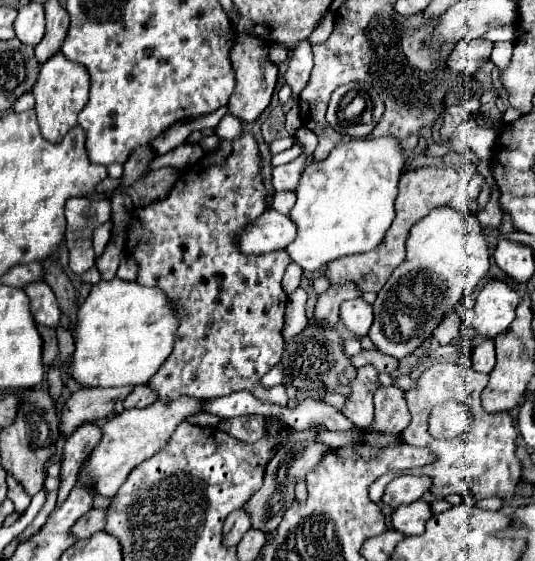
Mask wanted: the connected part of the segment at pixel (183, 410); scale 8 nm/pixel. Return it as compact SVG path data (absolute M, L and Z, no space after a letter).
M181 396L177 400L157 400L147 408L131 408L107 420L103 426L103 438L95 446L83 470L83 476L79 476L79 480L89 484L93 482L97 494L115 496L117 490L127 480L129 472L135 470L135 466L139 466L147 458L151 458L161 446L165 446L181 422L185 422L189 416L197 416L203 412L205 406L203 402L205 400L191 398L191 396Z

